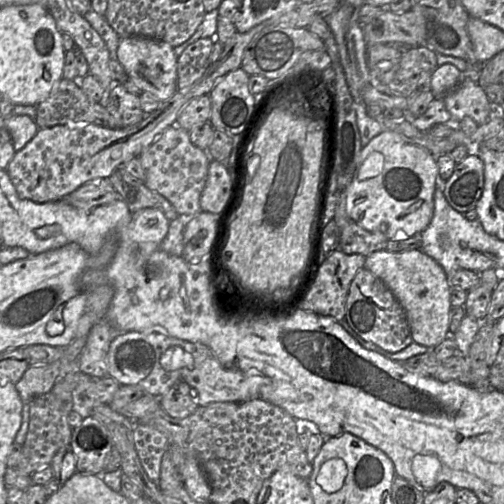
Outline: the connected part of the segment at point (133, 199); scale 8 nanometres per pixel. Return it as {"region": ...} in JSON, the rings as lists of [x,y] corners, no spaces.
{"region":[[[123,167],[116,169],[109,177],[111,184],[124,200],[131,213],[142,209],[158,209],[169,221],[179,217],[172,204],[159,193],[150,190],[143,181],[132,177]]]}

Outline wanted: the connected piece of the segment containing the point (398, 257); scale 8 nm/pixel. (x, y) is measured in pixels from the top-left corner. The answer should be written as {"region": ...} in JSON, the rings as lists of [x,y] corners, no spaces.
{"region":[[[383,249],[369,254],[364,267],[391,290],[404,309],[413,342],[433,348],[449,337],[450,281],[433,258],[421,249],[404,252]]]}

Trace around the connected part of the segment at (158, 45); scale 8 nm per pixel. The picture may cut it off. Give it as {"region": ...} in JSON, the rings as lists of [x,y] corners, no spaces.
{"region":[[[122,37],[117,48],[118,61],[129,79],[143,92],[149,92],[160,101],[169,100],[177,91],[177,57],[167,42],[147,37]]]}

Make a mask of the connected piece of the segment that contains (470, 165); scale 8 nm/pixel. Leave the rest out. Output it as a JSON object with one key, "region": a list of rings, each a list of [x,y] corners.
{"region":[[[469,154],[456,164],[450,178],[444,182],[444,195],[450,206],[460,213],[475,210],[484,188],[484,165],[477,154]]]}

